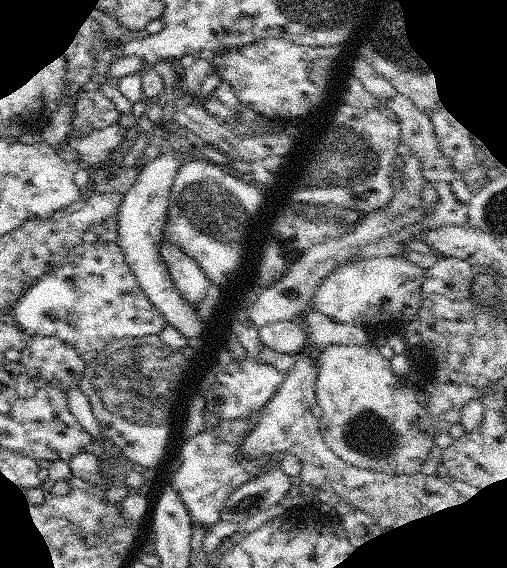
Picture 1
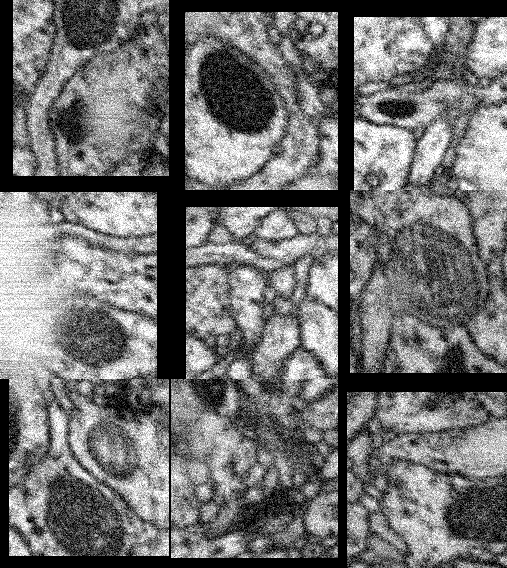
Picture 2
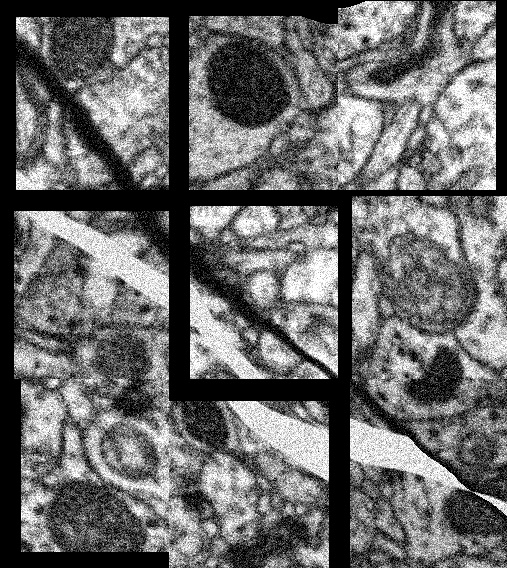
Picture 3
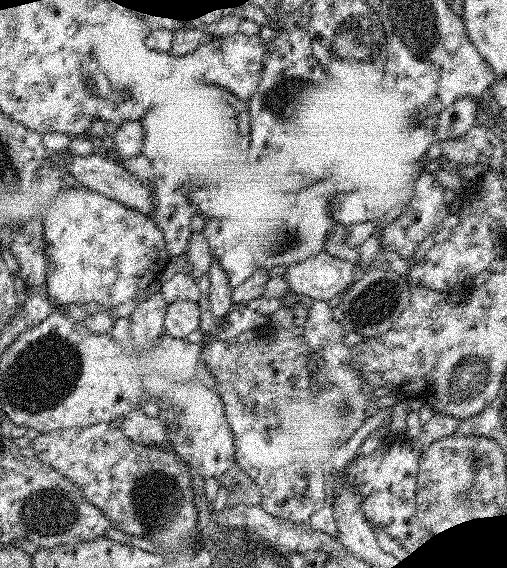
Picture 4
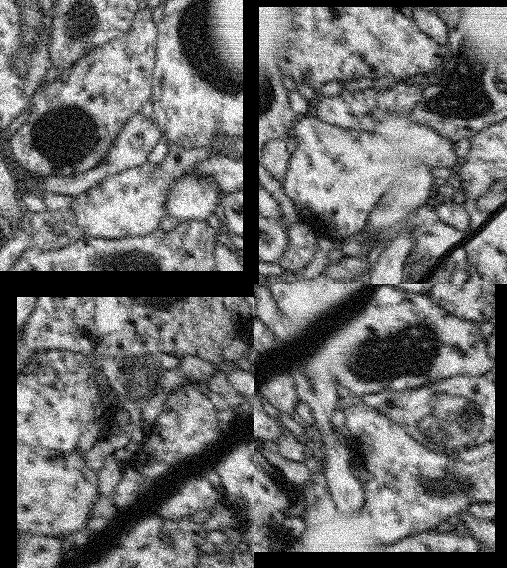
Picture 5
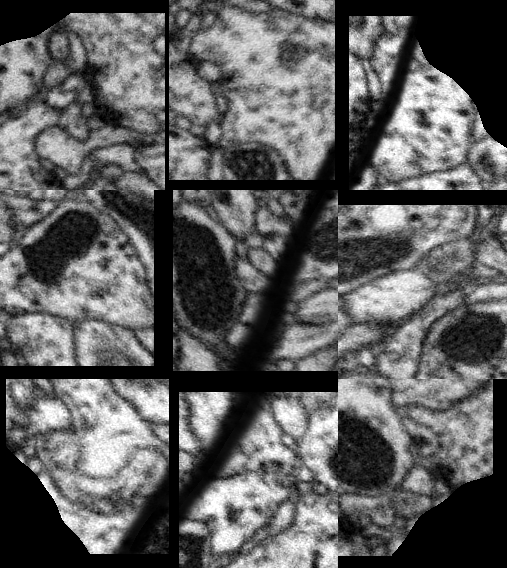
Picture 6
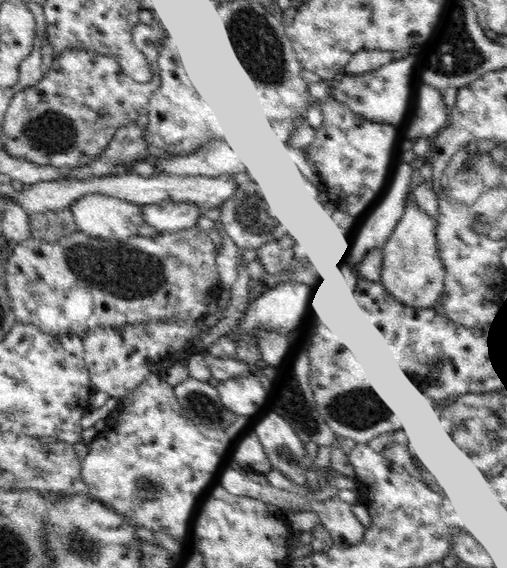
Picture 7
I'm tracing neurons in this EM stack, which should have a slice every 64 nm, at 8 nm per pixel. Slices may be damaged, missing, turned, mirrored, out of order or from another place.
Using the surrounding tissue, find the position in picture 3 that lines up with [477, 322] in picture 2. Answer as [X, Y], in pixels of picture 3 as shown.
[468, 329]

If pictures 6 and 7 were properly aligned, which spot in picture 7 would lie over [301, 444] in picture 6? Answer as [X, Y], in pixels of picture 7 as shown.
[302, 110]

